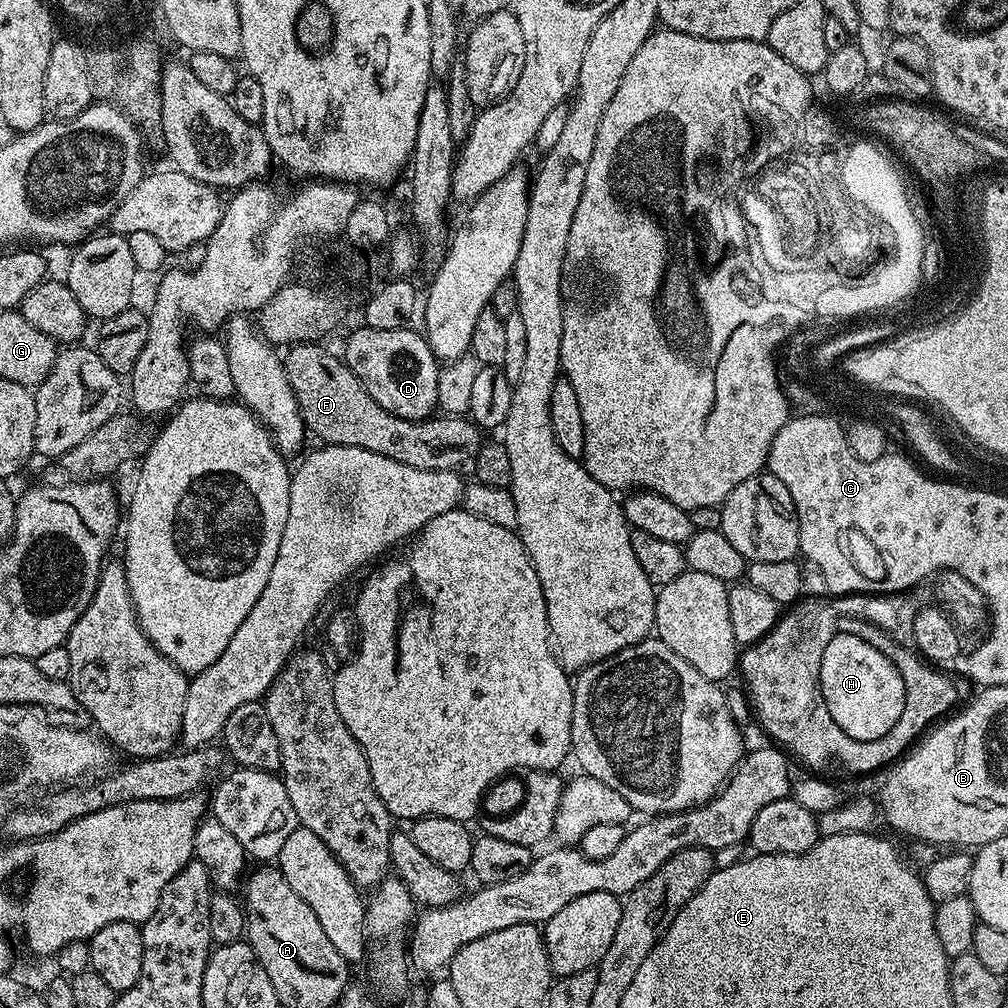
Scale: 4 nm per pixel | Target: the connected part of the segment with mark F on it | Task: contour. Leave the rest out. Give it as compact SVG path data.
M298 342L284 356L287 380L298 398L304 425L311 435L316 434L327 444L366 448L415 469L453 471L476 456L484 437L471 419L447 414L431 416L427 420L396 416L374 400L341 357L335 357L322 347L316 342Z

